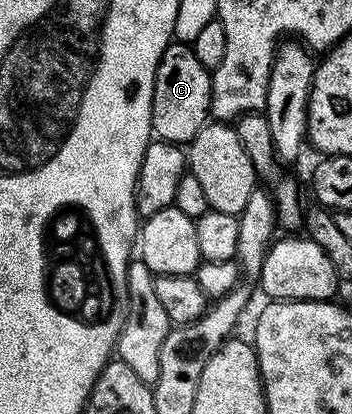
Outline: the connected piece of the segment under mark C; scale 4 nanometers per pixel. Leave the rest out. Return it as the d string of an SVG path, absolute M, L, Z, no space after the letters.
M171 43L164 51L154 76L152 91L152 119L150 128L159 141L173 141L185 146L211 120L210 79L211 70L196 59L193 48L186 43Z

